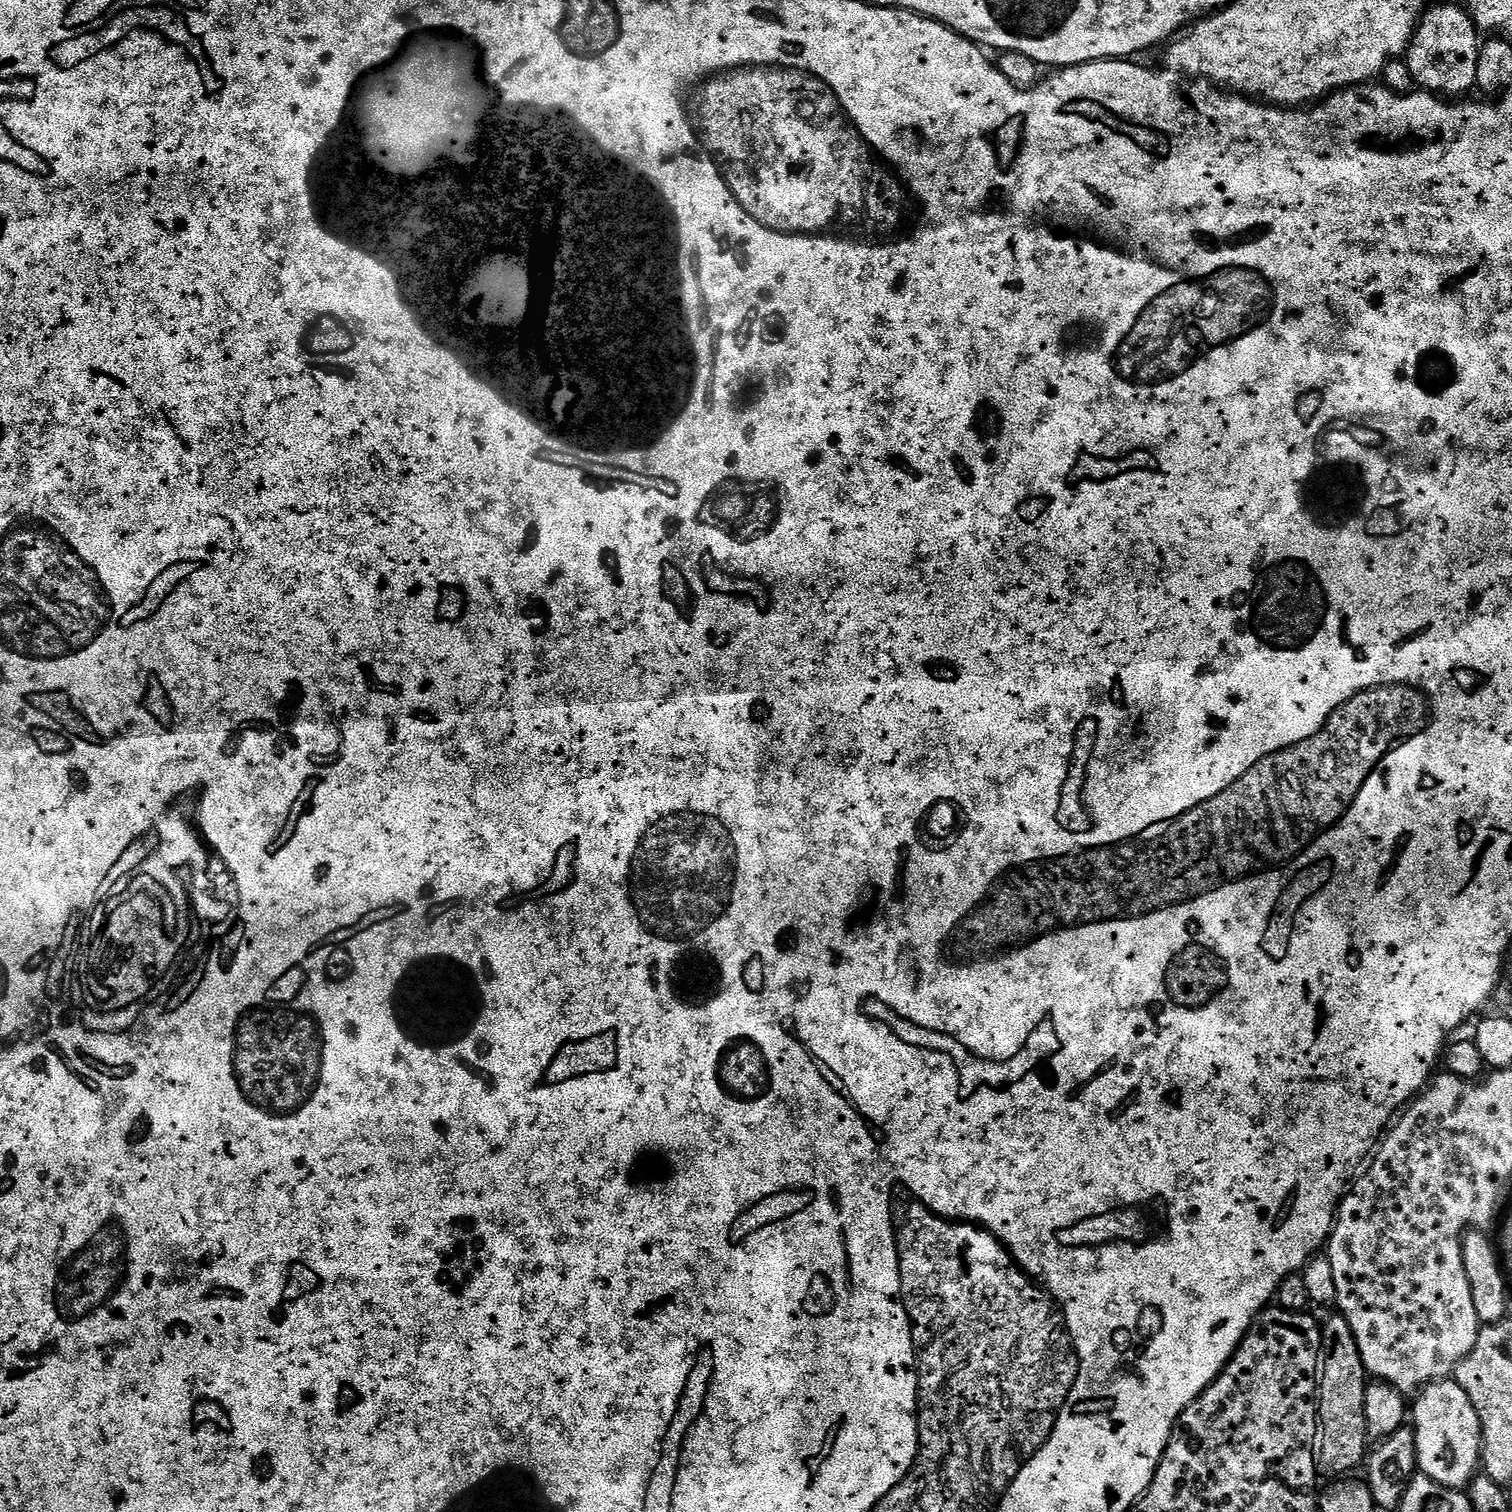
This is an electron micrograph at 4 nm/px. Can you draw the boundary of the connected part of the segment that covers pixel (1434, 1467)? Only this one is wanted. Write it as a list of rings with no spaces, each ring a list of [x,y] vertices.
[[[1452,1378],[1428,1384],[1420,1389],[1411,1405],[1410,1424],[1416,1429],[1417,1469],[1444,1487],[1467,1489],[1482,1468],[1482,1434],[1478,1410],[1474,1410],[1466,1390]]]

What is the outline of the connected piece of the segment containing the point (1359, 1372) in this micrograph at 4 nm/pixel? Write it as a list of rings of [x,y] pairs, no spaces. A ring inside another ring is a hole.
[[[1339,1314],[1332,1315],[1327,1317],[1328,1321],[1323,1321],[1320,1329],[1316,1471],[1321,1477],[1343,1478],[1355,1473],[1355,1468],[1365,1463],[1370,1451],[1366,1426],[1366,1390],[1369,1381],[1358,1342],[1354,1342],[1354,1330],[1350,1330],[1350,1322]]]

